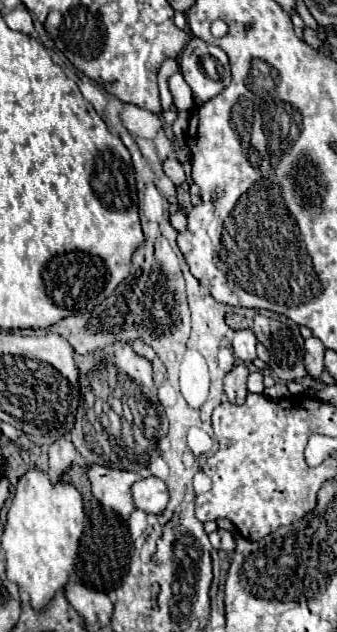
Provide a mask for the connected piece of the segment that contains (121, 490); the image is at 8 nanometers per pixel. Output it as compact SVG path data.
M90 466L88 478L92 482L92 494L102 506L112 508L122 518L128 518L132 514L134 502L130 488L136 480L142 478L138 472L112 470L106 466Z

